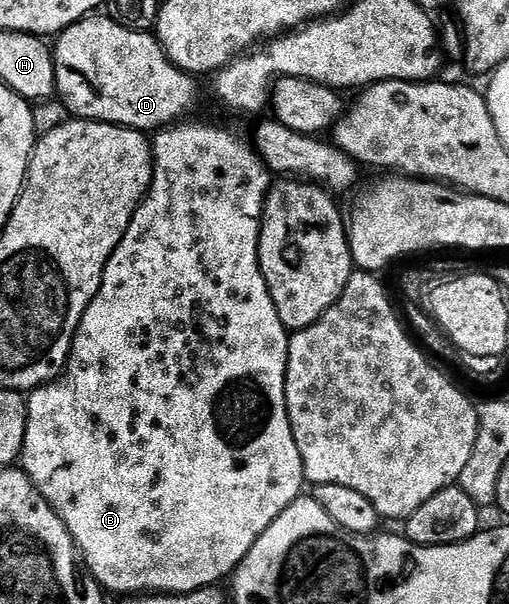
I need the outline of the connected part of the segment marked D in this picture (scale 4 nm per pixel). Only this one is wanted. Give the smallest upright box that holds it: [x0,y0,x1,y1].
[52,16,197,132]

